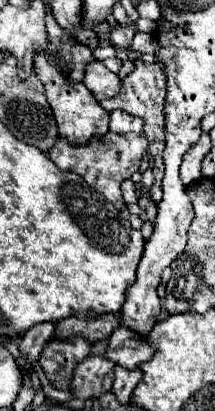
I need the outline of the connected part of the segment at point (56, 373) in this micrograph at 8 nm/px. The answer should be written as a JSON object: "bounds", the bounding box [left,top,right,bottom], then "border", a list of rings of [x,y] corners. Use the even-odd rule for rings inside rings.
{"bounds":[39,336,91,390],"border":[[[75,336],[73,340],[51,340],[39,358],[39,366],[43,368],[47,380],[59,388],[67,390],[69,380],[73,376],[75,366],[89,356],[91,344],[87,340],[81,340],[81,336]]]}

